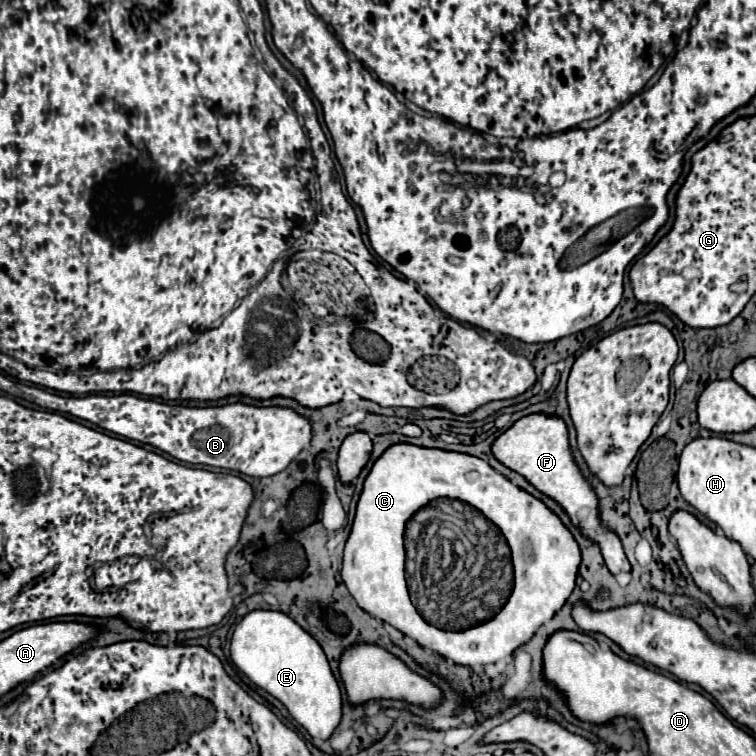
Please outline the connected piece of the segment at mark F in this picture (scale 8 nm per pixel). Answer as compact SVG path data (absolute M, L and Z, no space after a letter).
M533 414L525 416L519 422L515 422L507 432L503 432L491 446L493 456L507 466L509 470L521 474L529 484L533 484L541 494L553 498L571 518L571 524L575 528L581 528L581 534L595 542L603 554L603 560L611 574L629 572L631 564L625 556L621 538L601 522L599 518L599 498L591 484L581 474L579 466L575 464L575 458L571 454L569 446L569 434L567 426L557 416L545 416L545 414Z

